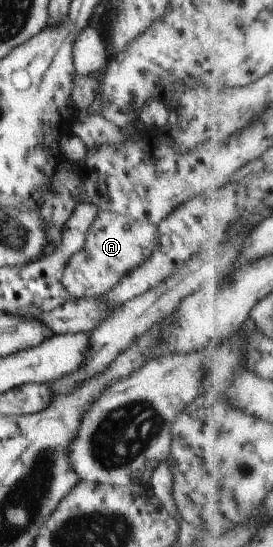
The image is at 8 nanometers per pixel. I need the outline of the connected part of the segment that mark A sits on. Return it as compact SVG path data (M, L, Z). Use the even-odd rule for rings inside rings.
M99 211L88 228L84 245L66 260L60 283L75 298L106 295L121 277L148 259L157 240L156 225L111 211Z

